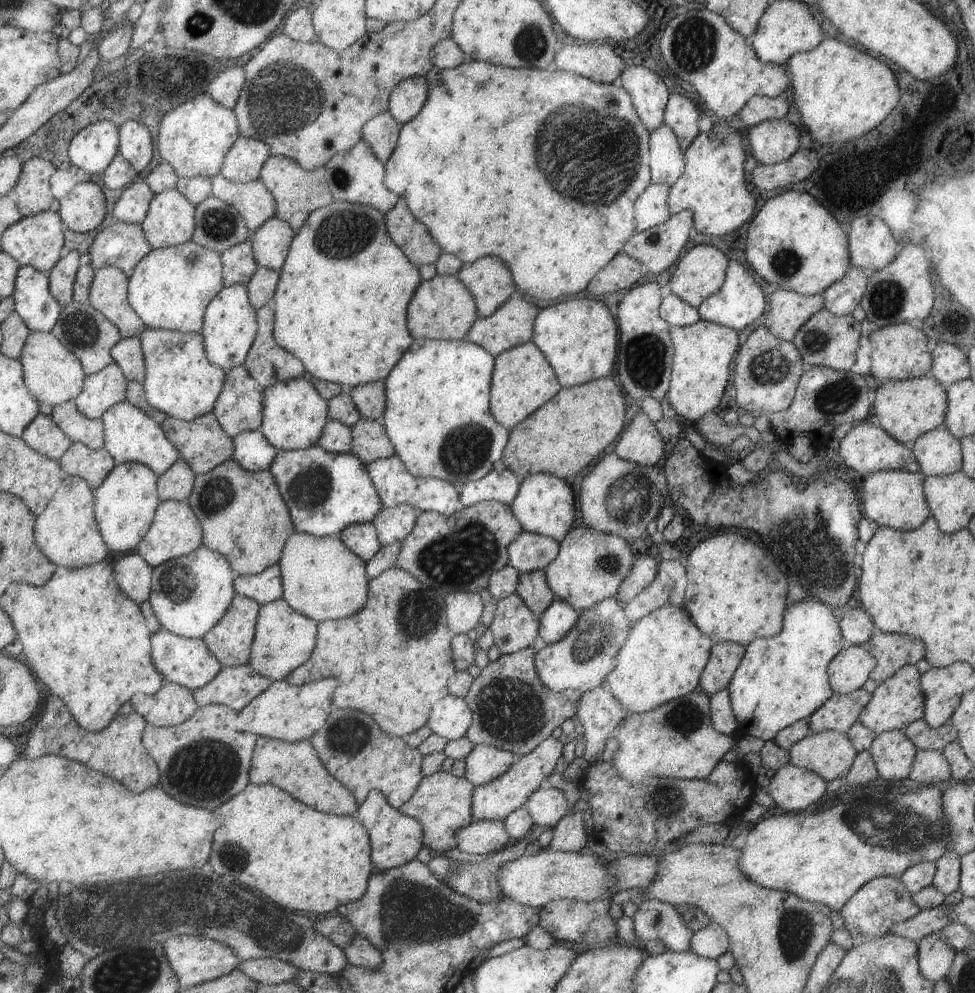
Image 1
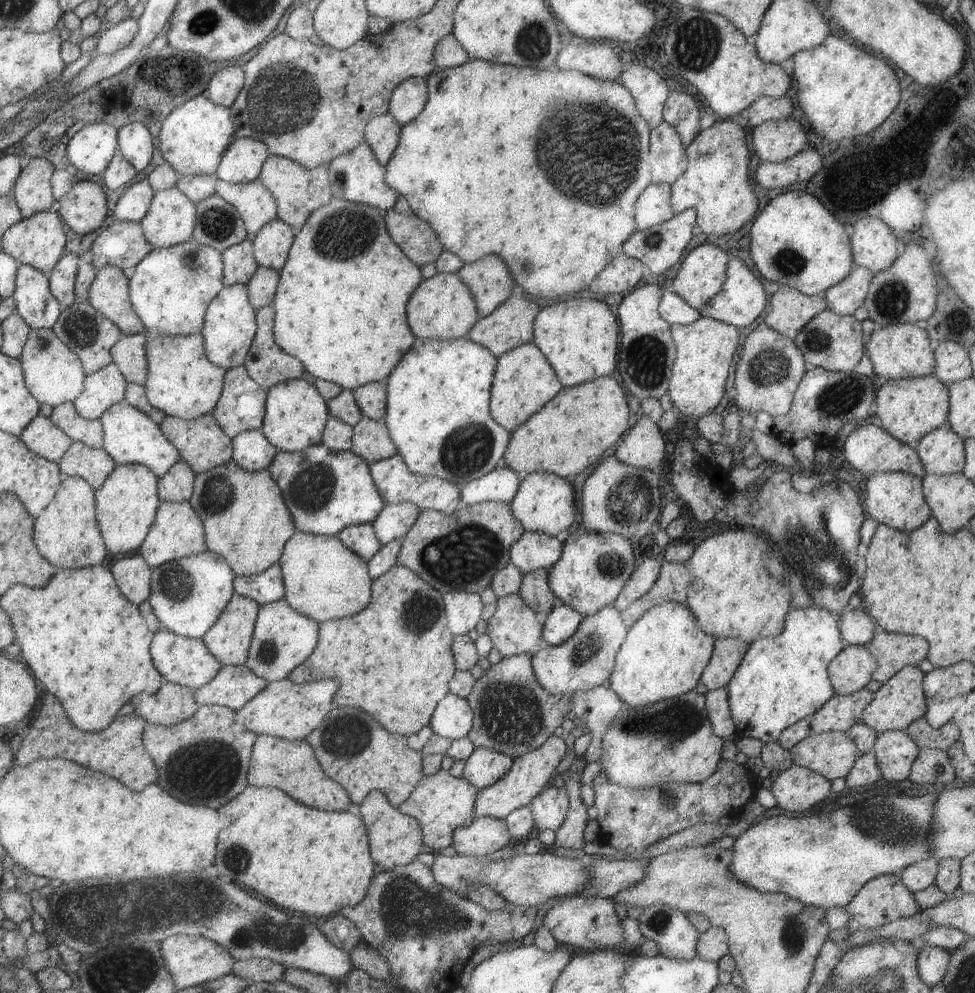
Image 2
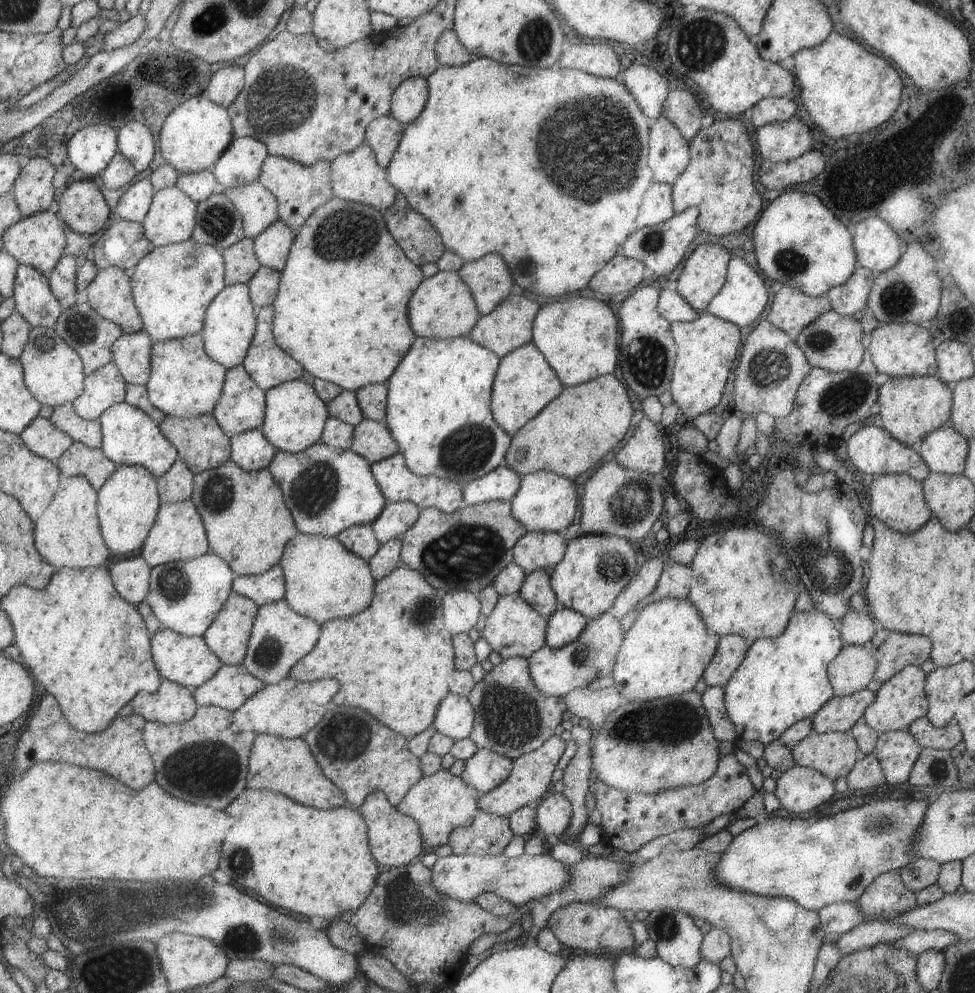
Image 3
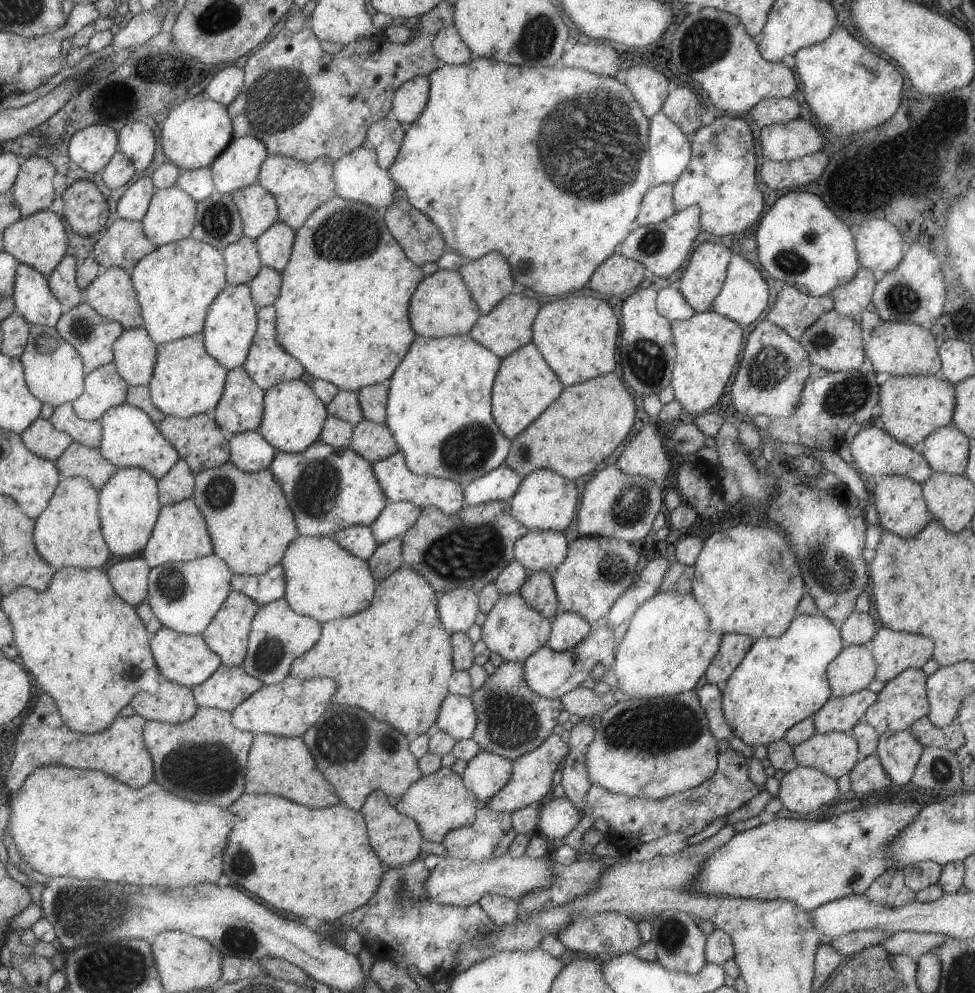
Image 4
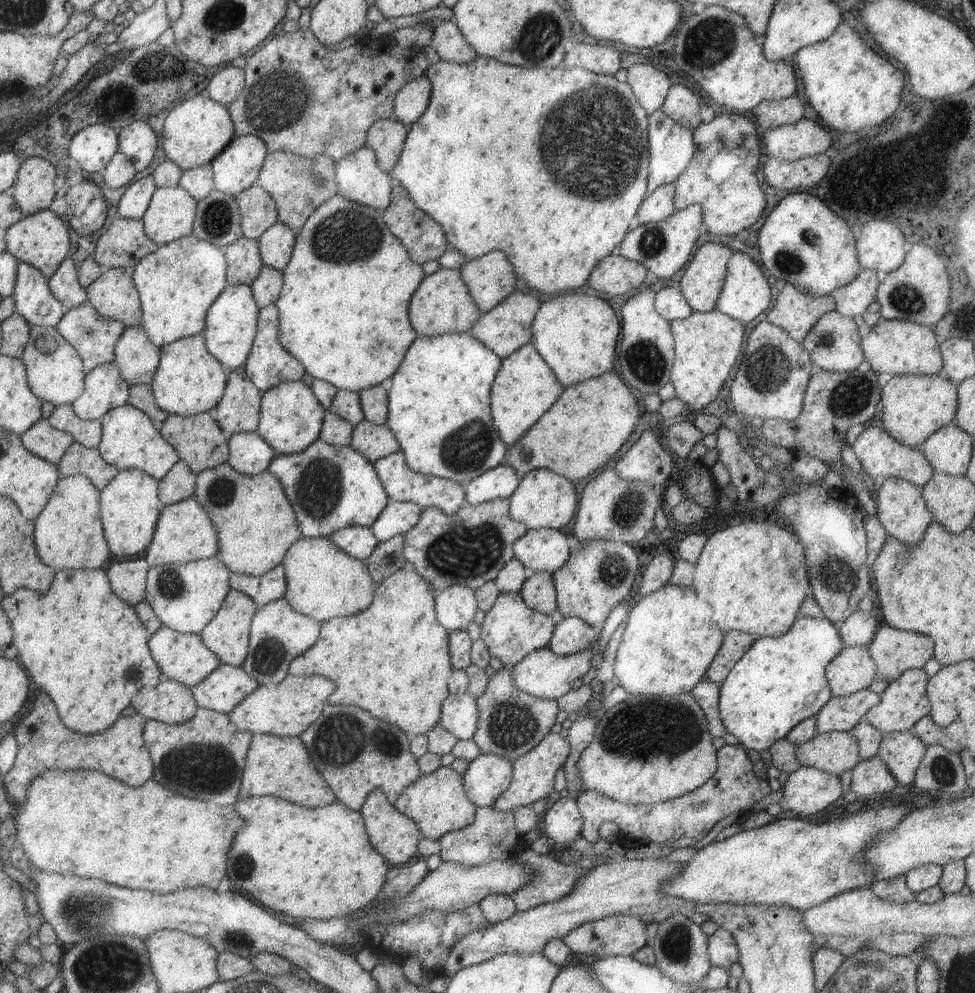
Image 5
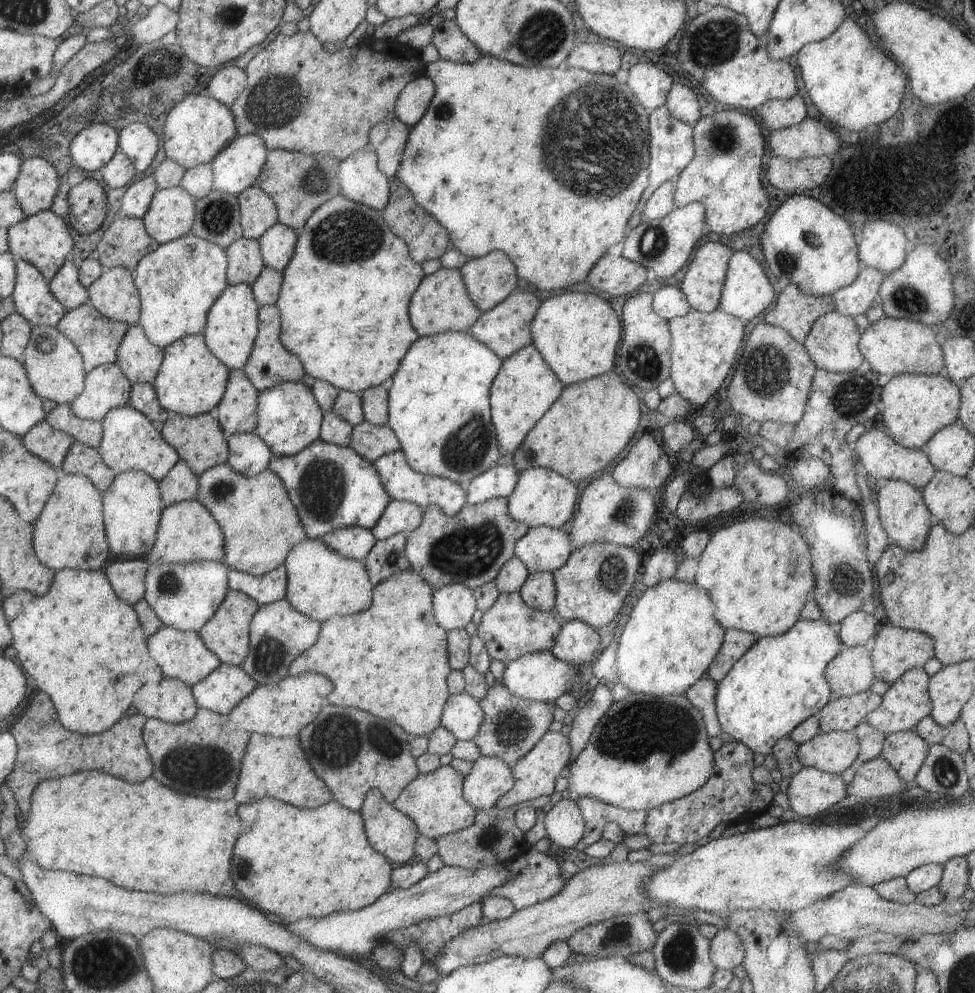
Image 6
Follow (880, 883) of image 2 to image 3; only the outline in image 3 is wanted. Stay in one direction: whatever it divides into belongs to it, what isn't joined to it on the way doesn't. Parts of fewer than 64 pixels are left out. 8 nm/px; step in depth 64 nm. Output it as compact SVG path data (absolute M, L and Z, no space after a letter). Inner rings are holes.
M898 871L876 876L855 904L867 923L876 919L889 921L917 906L914 892L903 884Z

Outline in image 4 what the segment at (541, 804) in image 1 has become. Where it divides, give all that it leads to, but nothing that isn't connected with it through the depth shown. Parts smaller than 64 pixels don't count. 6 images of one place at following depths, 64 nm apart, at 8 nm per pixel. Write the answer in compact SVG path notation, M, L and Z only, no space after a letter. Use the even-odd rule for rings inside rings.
M550 795L542 801L537 832L548 840L563 838L580 820L574 804L565 796Z

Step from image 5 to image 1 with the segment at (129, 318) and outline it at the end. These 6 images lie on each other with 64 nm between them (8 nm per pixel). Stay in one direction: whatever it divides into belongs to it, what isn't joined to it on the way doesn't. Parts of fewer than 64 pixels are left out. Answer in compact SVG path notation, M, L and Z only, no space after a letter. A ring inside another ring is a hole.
M115 267L94 269L88 302L119 331L121 338L137 337L146 327L127 300L128 278Z

